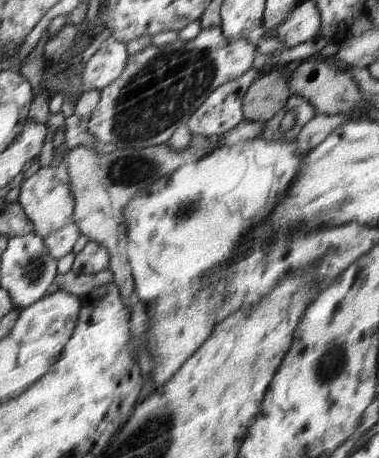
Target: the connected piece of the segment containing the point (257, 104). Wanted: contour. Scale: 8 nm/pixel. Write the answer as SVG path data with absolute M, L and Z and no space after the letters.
M280 71L254 81L243 96L243 118L250 121L268 121L286 104L289 76Z

